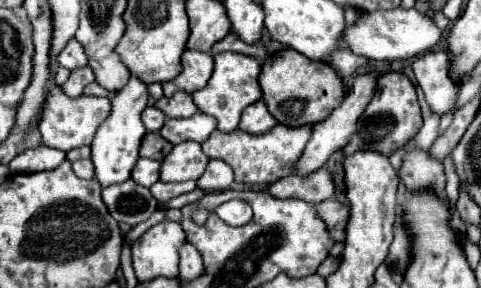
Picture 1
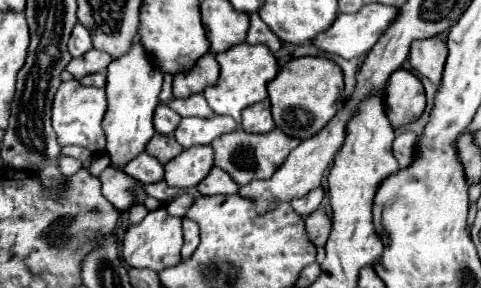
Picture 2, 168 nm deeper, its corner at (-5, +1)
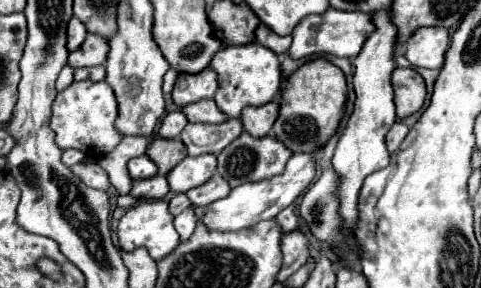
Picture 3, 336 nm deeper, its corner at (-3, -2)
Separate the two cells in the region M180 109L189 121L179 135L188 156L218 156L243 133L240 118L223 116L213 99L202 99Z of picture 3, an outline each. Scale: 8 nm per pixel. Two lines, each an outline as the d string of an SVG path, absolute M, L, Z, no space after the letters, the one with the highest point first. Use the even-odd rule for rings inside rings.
M202 99L180 109L185 114L185 117L187 117L189 123L218 124L227 120L223 113L218 110L217 104L214 103L213 99Z
M227 118L223 123L187 123L179 138L188 156L212 154L218 156L238 135L243 133L240 118Z

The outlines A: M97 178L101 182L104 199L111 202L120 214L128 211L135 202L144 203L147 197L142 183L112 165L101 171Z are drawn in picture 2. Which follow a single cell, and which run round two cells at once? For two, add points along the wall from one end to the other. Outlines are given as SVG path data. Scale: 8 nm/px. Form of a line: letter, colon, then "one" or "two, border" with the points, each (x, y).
A: one

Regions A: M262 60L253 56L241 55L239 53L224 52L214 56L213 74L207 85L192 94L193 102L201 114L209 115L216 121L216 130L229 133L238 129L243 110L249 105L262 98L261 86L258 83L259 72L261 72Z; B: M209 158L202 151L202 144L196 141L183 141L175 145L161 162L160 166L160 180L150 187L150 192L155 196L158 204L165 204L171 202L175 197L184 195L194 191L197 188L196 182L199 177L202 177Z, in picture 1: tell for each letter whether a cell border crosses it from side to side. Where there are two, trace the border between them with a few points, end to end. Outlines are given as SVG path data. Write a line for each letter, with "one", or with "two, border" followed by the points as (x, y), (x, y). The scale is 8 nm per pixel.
A: one
B: two, border (160, 180), (167, 182), (191, 179), (195, 182)

